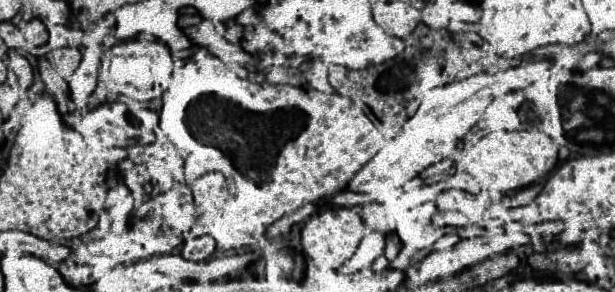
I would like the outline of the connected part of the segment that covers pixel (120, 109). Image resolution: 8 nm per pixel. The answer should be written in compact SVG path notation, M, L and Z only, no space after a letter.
M105 102L81 116L71 116L73 120L77 120L73 124L73 128L83 136L83 140L87 140L87 144L95 144L99 148L113 148L113 146L121 146L121 148L129 148L133 144L151 144L155 142L155 132L153 128L159 124L159 116L155 110L145 108L141 104L137 104L137 108L121 104L121 102Z

